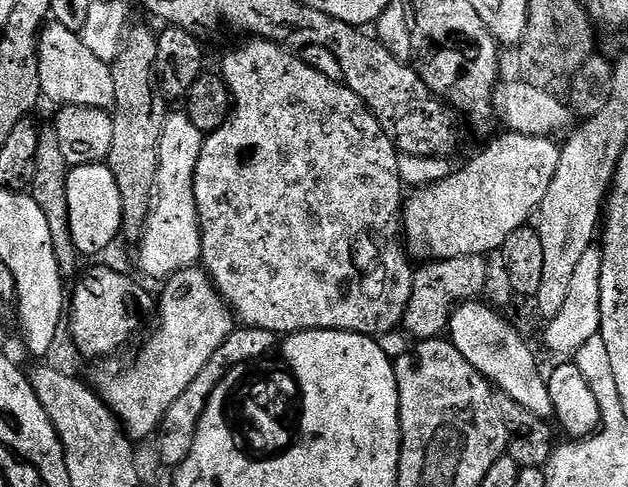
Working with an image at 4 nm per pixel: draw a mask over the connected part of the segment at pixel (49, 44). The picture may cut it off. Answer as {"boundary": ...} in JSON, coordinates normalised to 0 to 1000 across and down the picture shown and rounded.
{"boundary":[[[81,43],[62,66],[62,148],[67,201],[94,220],[182,222],[183,177],[177,131],[161,125],[135,94],[131,70]]]}

